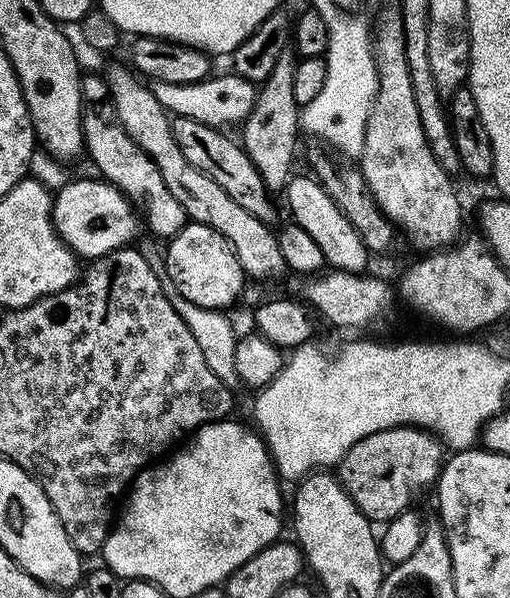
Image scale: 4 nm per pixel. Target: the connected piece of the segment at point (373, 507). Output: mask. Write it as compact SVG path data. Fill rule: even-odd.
M414 425L405 427L390 427L384 431L373 433L369 437L361 437L357 445L353 445L345 453L345 457L337 464L337 478L345 493L357 505L357 509L372 524L386 525L398 515L412 506L411 498L422 487L436 482L439 472L445 462L445 447L432 432L420 429Z

